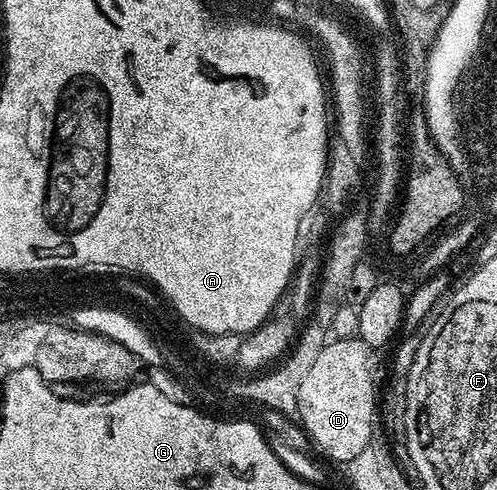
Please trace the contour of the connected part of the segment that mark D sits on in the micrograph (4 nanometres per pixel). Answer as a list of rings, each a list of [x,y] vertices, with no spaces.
[[[359,337],[325,342],[310,373],[302,380],[302,389],[298,389],[296,410],[307,438],[309,435],[320,446],[322,454],[340,465],[348,464],[363,452],[371,427],[378,419],[376,355],[374,348]]]

